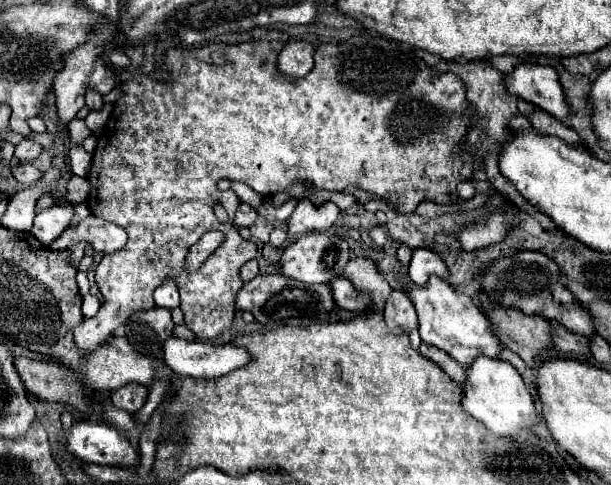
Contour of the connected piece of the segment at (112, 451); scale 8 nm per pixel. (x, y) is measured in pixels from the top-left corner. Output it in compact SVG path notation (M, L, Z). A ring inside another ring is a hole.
M77 422L71 428L65 432L65 444L79 460L99 466L139 466L139 452L113 426L103 422Z

